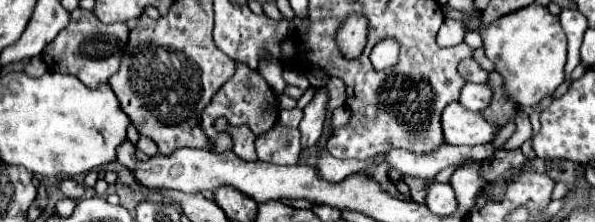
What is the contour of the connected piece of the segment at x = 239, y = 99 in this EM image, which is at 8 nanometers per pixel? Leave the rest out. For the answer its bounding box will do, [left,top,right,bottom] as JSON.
[201,63,279,151]

